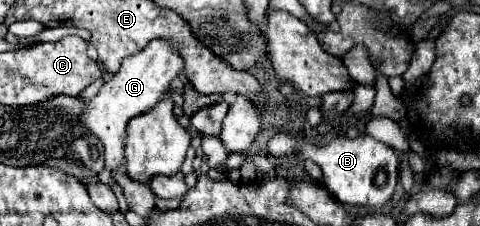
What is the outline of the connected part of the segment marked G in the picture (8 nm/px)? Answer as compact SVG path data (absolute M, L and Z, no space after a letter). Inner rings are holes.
M153 39L141 53L127 57L121 63L121 69L111 77L111 81L107 81L101 87L99 95L95 95L87 103L81 115L81 123L89 135L97 135L99 141L103 143L107 169L117 169L123 163L123 143L125 143L127 121L135 115L149 111L157 101L161 101L171 81L181 75L183 67L185 67L185 61L181 61L181 53L177 53L177 47L173 43L163 39Z

